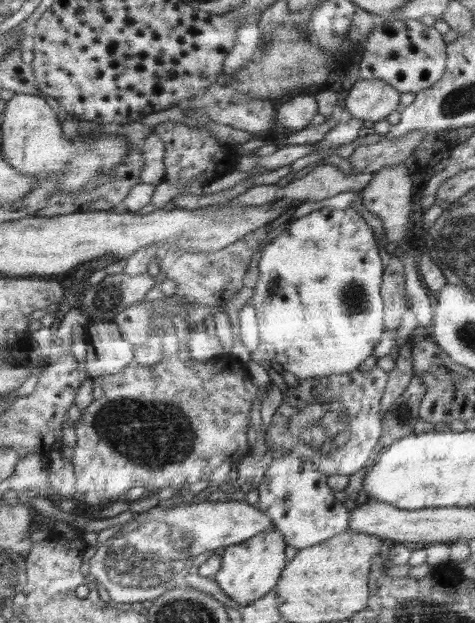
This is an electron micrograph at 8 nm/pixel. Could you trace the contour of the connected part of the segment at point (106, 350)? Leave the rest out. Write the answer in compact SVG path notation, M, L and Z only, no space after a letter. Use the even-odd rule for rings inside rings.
M113 320L89 322L85 334L87 336L86 342L89 344L89 350L87 350L86 356L86 367L87 375L90 378L116 374L134 360L135 346L124 338L119 330L118 324Z

